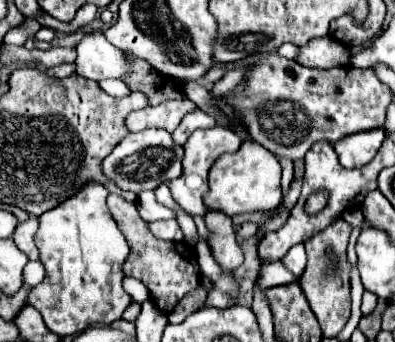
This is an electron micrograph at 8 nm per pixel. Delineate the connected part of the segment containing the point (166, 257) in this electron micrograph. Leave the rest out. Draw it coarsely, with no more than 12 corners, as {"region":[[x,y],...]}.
{"region":[[132,202],[108,208],[130,244],[124,274],[170,314],[200,284],[196,250],[154,238]]}

